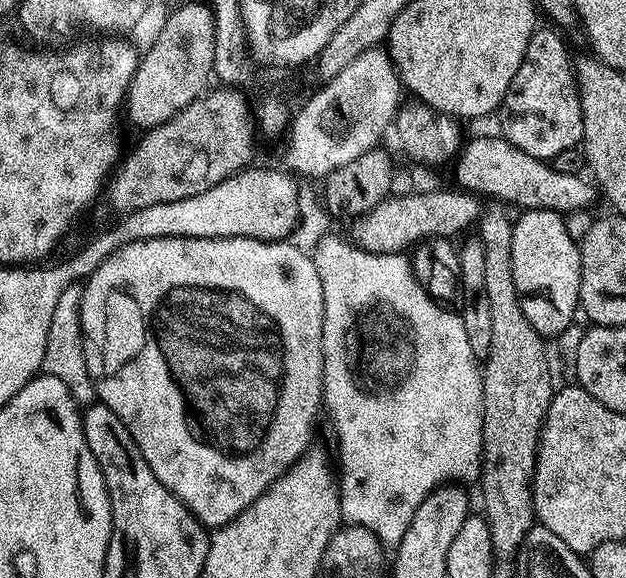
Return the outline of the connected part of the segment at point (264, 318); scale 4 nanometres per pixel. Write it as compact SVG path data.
M165 237L164 239L148 239L147 241L133 241L130 245L125 245L122 249L117 249L90 277L85 278L82 285L82 300L78 303L80 311L80 323L82 324L82 338L84 339L84 355L88 363L90 378L94 384L94 392L97 400L106 405L114 412L116 419L124 423L124 427L132 435L136 447L140 447L140 455L152 467L156 479L168 487L172 495L176 495L186 505L189 511L198 522L207 530L213 531L227 525L236 515L240 515L254 504L254 500L265 491L278 477L283 477L303 453L311 448L310 440L314 437L314 420L318 417L318 409L323 408L322 400L322 372L324 371L324 355L322 354L322 324L324 323L324 291L320 283L320 275L314 266L314 258L309 252L297 249L294 245L289 245L289 240L281 241L261 241L255 237Z

